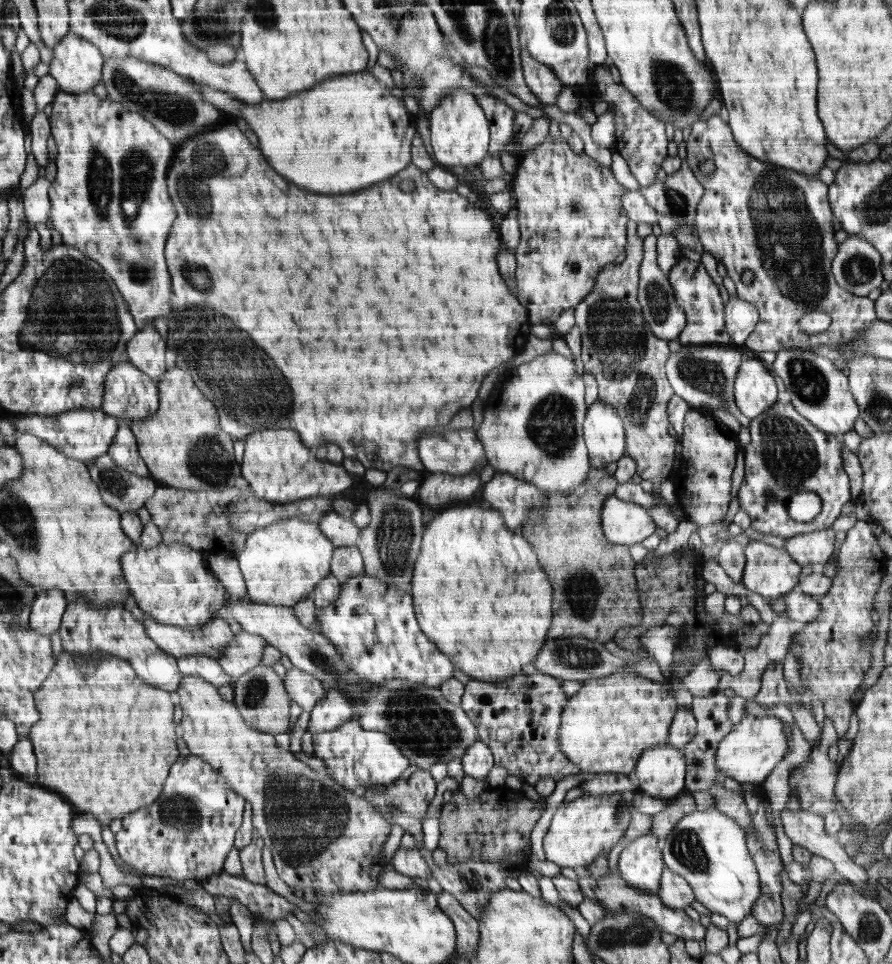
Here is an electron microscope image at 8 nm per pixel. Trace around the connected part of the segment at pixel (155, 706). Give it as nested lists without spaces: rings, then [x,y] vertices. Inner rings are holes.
[[[65,651],[58,654],[58,659],[54,670],[48,675],[43,686],[35,692],[35,705],[39,713],[44,712],[44,720],[40,720],[40,724],[36,723],[29,735],[29,740],[33,744],[33,751],[37,760],[37,775],[38,783],[42,786],[51,789],[53,792],[60,794],[68,801],[78,812],[92,814],[101,826],[109,826],[111,820],[124,818],[124,815],[130,815],[136,812],[139,808],[147,807],[155,802],[165,788],[164,782],[168,778],[168,770],[170,766],[179,760],[180,752],[176,740],[180,736],[179,728],[174,722],[174,704],[170,699],[170,692],[166,689],[161,689],[156,686],[148,686],[132,668],[128,661],[118,659],[116,656],[101,657],[100,659],[84,659],[79,655],[70,655]]]

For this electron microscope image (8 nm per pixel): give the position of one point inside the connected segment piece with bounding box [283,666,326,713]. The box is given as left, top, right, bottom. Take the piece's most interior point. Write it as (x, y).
(305, 689)

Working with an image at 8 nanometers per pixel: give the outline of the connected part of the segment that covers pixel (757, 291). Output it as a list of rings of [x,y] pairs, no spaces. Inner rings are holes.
[[[716,115],[712,116],[704,125],[695,125],[692,128],[690,138],[687,141],[687,162],[692,170],[698,182],[704,187],[704,194],[700,199],[697,206],[697,212],[695,219],[692,221],[694,223],[693,230],[695,234],[699,237],[700,243],[703,244],[703,248],[711,252],[714,258],[718,262],[724,264],[727,269],[727,275],[735,282],[737,288],[737,296],[743,301],[748,301],[753,304],[758,309],[758,322],[754,330],[750,333],[748,340],[745,344],[757,354],[761,352],[778,352],[784,350],[784,348],[800,347],[802,349],[820,346],[820,344],[827,344],[832,349],[840,350],[840,347],[844,347],[844,343],[856,335],[862,333],[864,327],[872,325],[874,319],[876,319],[876,311],[874,311],[874,300],[869,297],[856,296],[837,284],[836,280],[831,273],[831,266],[833,258],[836,256],[838,242],[835,238],[835,232],[832,223],[832,209],[830,209],[830,203],[828,202],[828,188],[829,186],[822,182],[819,177],[816,176],[804,176],[799,173],[793,172],[792,170],[787,170],[781,168],[779,165],[767,164],[763,161],[757,160],[755,157],[749,156],[747,152],[739,147],[739,143],[735,141],[734,134],[731,132],[730,125],[726,122],[724,116]],[[706,160],[713,160],[714,165],[716,165],[716,172],[711,176],[704,176],[699,170],[698,166]],[[745,270],[751,270],[754,273],[754,280],[750,285],[744,284],[742,281],[742,274]],[[810,311],[826,312],[831,317],[831,323],[828,329],[822,333],[818,334],[808,334],[800,330],[799,319],[803,314]]]

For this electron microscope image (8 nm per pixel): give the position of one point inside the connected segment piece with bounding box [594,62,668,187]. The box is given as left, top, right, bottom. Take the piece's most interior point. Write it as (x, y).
(640, 138)

